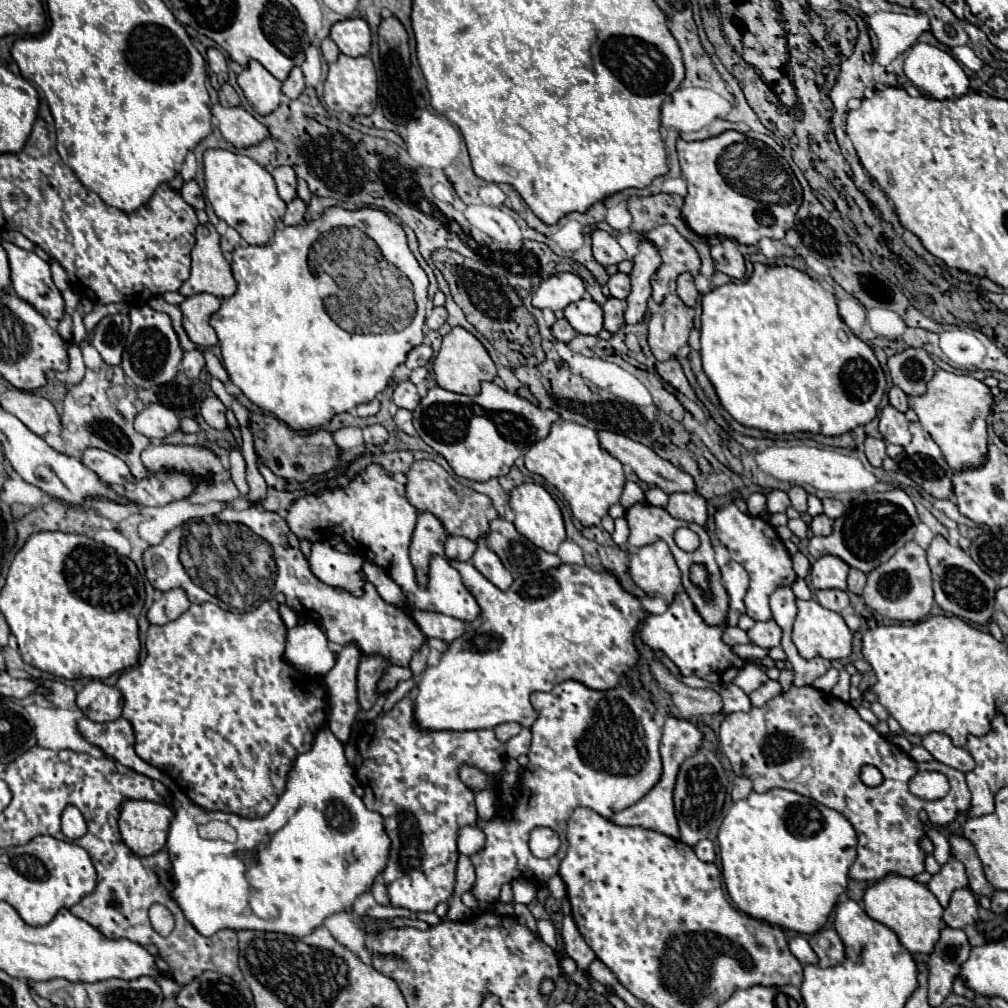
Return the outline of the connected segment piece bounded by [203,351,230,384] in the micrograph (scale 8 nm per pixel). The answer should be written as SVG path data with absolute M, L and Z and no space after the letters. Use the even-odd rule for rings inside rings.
M210 351L203 352L203 355L206 361L206 368L211 376L219 378L221 382L227 384L230 380L222 362Z

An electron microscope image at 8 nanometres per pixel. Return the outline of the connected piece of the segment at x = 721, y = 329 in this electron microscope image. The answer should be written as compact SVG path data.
M755 264L755 272L747 282L729 282L703 295L701 360L721 406L739 424L775 434L811 432L841 436L871 422L885 394L885 374L873 350L841 320L835 296L817 280L791 266L769 268Z

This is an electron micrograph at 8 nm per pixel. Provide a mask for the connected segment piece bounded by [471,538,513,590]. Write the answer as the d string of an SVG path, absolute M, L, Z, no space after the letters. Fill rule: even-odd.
M479 538L477 542L477 550L471 558L473 566L477 566L477 570L489 580L493 582L497 588L507 590L513 582L511 574L505 570L505 566L501 564L501 560L497 558L497 554L493 554L493 550L489 550L484 538Z

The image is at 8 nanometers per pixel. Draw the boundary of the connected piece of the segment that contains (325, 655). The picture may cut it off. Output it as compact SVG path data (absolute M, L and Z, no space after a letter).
M307 622L287 630L285 658L289 658L297 670L305 670L305 674L325 676L335 664L335 656L327 644L325 632L317 624Z

